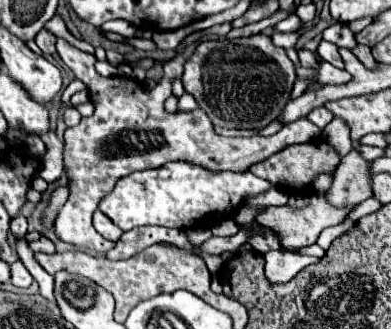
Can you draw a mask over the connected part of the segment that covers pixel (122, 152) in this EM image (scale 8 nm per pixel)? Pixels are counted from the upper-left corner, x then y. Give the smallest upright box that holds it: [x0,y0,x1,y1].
[55,39,320,253]

